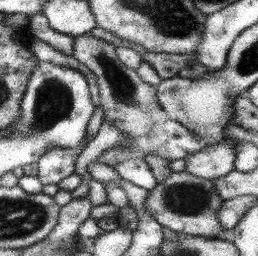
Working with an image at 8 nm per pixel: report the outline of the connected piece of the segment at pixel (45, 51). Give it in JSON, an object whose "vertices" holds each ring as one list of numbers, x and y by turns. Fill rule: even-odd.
{"vertices":[[32,37,30,41,30,51,32,51,38,62,52,62,52,64,68,66,68,68,72,68,80,72,80,74,82,74,86,79,88,92,90,92,90,102,94,107,99,105,98,86,95,81,94,74,83,63,78,62,74,56,66,56,66,54,58,50,54,50,54,48,46,44,46,42,42,42,42,40]]}

